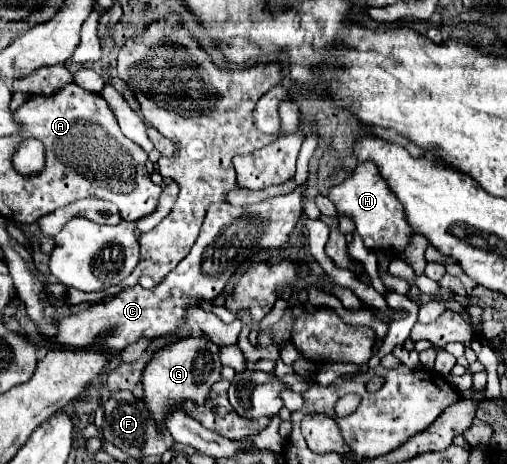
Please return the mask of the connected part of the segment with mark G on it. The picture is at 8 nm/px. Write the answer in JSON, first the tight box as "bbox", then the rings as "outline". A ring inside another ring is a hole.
{"bbox":[143,335,219,423],"outline":[[[189,335],[181,337],[165,347],[157,349],[155,355],[147,361],[143,373],[143,387],[145,387],[145,405],[149,407],[153,419],[157,423],[165,423],[165,415],[169,407],[177,405],[183,407],[185,399],[193,399],[195,403],[203,403],[209,397],[209,387],[219,381],[219,345],[215,345],[205,335]]]}

